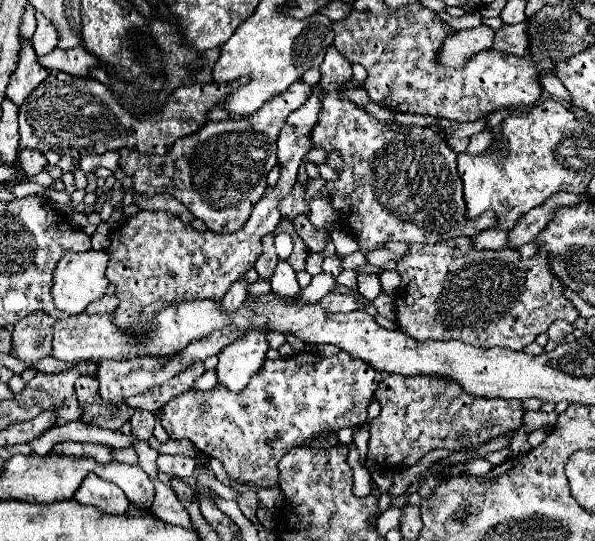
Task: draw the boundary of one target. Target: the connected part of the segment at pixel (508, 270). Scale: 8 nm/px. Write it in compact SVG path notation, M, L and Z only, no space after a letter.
M459 236L459 238L451 238L445 242L437 242L437 244L409 244L409 250L401 256L401 260L397 262L397 272L401 276L401 284L395 292L395 314L397 314L397 324L399 330L419 342L423 340L461 340L467 344L475 344L477 348L493 348L493 346L503 346L509 350L523 350L527 344L535 342L535 338L543 332L547 332L549 324L553 324L555 320L565 320L565 322L575 322L579 318L579 312L575 310L573 302L569 298L565 298L563 294L563 282L555 276L555 272L551 270L551 260L547 256L547 252L537 252L531 258L523 258L517 250L513 248L501 248L501 250L479 250L473 244L473 238L467 236Z

